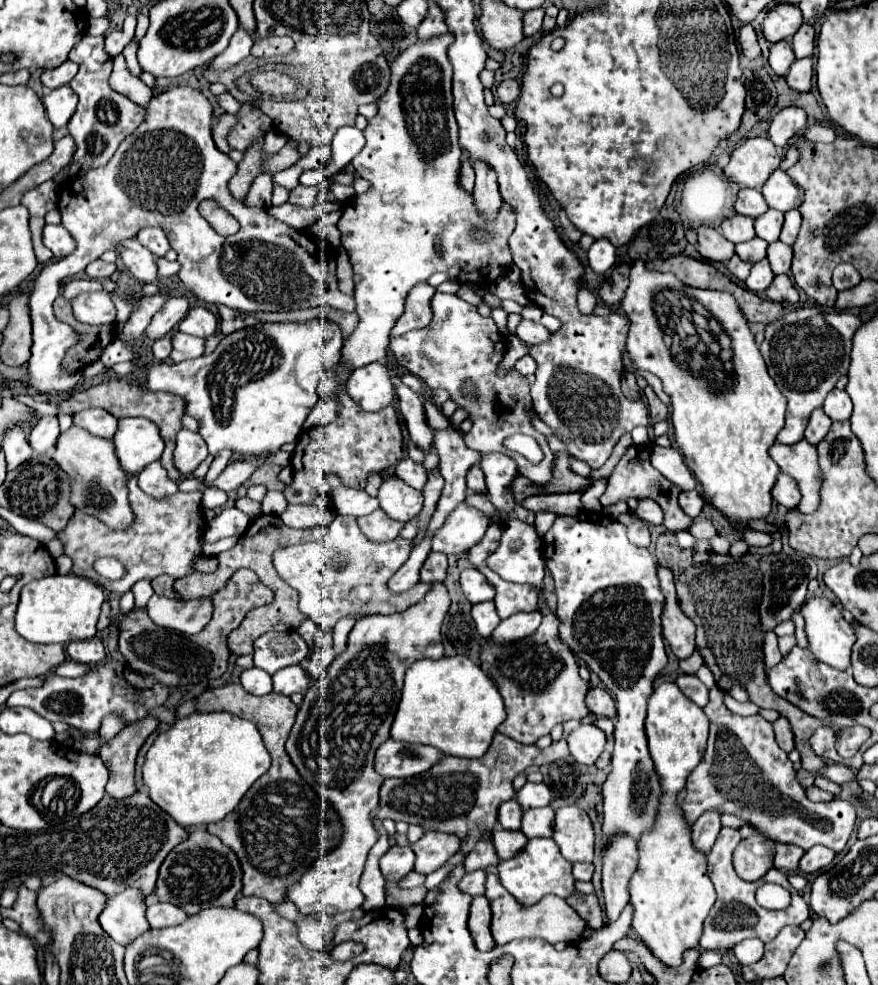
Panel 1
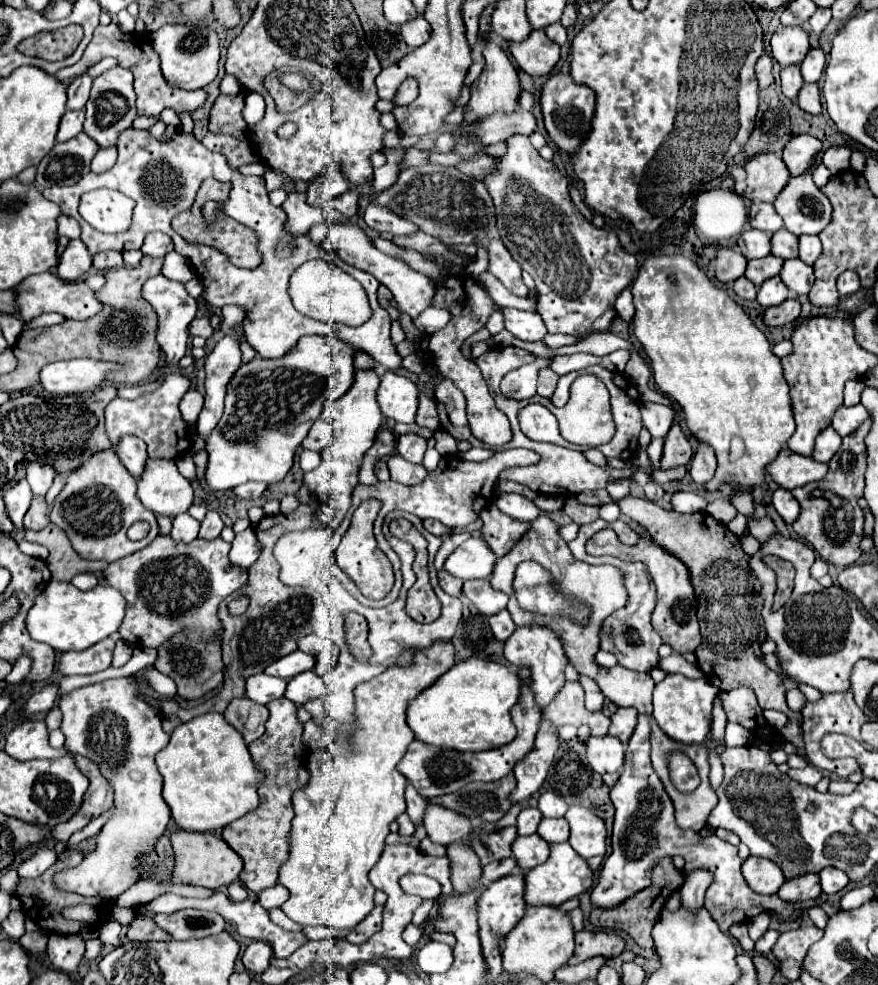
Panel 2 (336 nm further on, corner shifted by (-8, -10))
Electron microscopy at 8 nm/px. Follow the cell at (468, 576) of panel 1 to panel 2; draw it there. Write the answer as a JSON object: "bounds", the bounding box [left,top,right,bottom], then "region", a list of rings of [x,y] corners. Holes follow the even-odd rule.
{"bounds":[463,580,507,616],"region":[[[467,580],[463,584],[463,594],[485,616],[493,616],[507,606],[507,596],[503,592],[491,588],[489,580]]]}

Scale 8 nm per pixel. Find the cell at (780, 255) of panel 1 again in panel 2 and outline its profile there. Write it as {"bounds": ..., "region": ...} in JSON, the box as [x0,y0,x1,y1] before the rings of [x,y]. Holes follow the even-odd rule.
{"bounds":[781,258,815,296],"region":[[[793,258],[793,260],[785,260],[783,268],[781,268],[781,280],[785,282],[785,286],[789,290],[793,290],[797,296],[803,296],[811,290],[815,276],[813,276],[813,266],[801,262],[801,258]]]}

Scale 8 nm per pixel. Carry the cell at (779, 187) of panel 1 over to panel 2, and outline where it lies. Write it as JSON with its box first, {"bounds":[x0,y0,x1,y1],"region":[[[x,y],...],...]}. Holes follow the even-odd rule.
{"bounds":[775,172,833,236],"region":[[[809,172],[789,180],[775,200],[775,210],[795,236],[819,234],[831,222],[833,212],[829,198],[815,186]]]}

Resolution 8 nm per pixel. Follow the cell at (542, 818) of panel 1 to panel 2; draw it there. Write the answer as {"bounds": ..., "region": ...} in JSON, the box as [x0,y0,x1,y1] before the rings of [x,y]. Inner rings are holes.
{"bounds":[537,818,569,844],"region":[[[543,818],[537,834],[549,844],[565,842],[569,838],[569,824],[565,818]]]}

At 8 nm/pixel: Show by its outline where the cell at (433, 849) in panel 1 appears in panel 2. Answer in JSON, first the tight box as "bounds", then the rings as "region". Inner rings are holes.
{"bounds":[423,804,473,846],"region":[[[427,804],[423,824],[427,828],[427,836],[433,842],[445,844],[445,846],[449,846],[453,842],[459,842],[473,828],[471,818],[459,816],[457,812],[449,810],[449,808],[443,808],[439,804]]]}

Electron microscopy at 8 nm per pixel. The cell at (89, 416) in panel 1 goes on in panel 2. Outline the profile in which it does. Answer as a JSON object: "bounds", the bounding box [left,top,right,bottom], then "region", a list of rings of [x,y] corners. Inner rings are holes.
{"bounds":[115,436,149,478],"region":[[[123,436],[119,446],[115,448],[115,452],[121,458],[121,462],[125,464],[125,468],[135,478],[139,478],[141,472],[145,470],[145,460],[149,458],[145,442],[141,438],[135,438],[135,436]]]}

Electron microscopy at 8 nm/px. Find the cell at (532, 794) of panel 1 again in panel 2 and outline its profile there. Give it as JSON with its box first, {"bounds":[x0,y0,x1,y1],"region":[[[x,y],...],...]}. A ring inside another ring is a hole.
{"bounds":[539,792,569,818],"region":[[[545,792],[539,796],[539,810],[543,812],[543,816],[549,818],[561,818],[565,816],[569,804],[565,804],[565,800],[561,800],[561,796],[557,796],[555,792]]]}

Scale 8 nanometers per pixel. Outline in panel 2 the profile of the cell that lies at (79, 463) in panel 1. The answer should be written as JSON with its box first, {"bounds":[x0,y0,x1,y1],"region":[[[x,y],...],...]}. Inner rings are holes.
{"bounds":[49,448,159,562],"region":[[[111,448],[111,450],[97,452],[81,468],[77,468],[75,472],[71,472],[67,476],[63,490],[59,492],[59,496],[53,502],[49,520],[67,534],[73,550],[81,558],[107,560],[107,562],[121,560],[121,558],[145,548],[147,544],[151,544],[159,534],[159,526],[157,526],[153,512],[149,512],[137,500],[135,490],[137,490],[137,480],[121,464],[115,450]],[[137,520],[149,522],[151,530],[143,540],[133,542],[127,538],[127,528]]]}

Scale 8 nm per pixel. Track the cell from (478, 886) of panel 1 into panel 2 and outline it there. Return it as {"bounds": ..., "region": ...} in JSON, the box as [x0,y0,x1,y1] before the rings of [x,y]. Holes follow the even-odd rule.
{"bounds":[483,858,517,882],"region":[[[507,858],[507,860],[495,860],[493,864],[487,864],[483,866],[483,878],[493,882],[493,880],[499,880],[507,874],[511,874],[513,870],[517,868],[517,862],[513,858]]]}

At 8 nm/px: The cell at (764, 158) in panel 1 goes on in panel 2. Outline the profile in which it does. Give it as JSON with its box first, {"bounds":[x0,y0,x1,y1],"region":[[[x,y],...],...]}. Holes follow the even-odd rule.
{"bounds":[735,154,791,202],"region":[[[759,154],[745,164],[747,178],[735,184],[735,192],[753,202],[775,202],[791,174],[779,154]]]}

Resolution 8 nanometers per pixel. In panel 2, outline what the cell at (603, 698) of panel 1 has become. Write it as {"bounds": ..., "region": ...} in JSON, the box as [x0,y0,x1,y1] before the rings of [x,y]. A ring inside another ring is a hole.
{"bounds":[609,708,637,744],"region":[[[619,708],[611,716],[611,726],[609,726],[609,736],[619,738],[623,744],[629,742],[633,730],[637,726],[637,710],[635,708]]]}

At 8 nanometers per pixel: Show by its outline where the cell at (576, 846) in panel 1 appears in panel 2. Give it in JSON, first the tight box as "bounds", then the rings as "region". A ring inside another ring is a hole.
{"bounds":[565,806,607,858],"region":[[[571,806],[565,814],[565,820],[571,826],[569,844],[581,858],[605,856],[607,850],[607,830],[605,822],[591,810],[581,806]]]}

